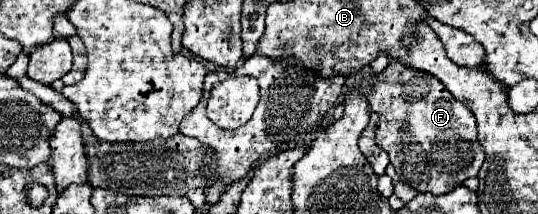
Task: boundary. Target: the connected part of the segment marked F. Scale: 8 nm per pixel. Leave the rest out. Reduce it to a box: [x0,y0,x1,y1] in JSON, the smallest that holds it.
[369,58,485,196]

